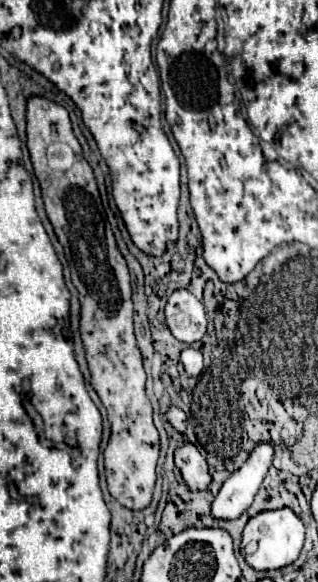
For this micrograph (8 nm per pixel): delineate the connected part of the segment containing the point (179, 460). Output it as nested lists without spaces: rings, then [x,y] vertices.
[[[187,444],[175,452],[175,464],[179,466],[183,479],[190,490],[202,491],[208,488],[212,478],[207,472],[205,458],[197,452],[195,446]]]

